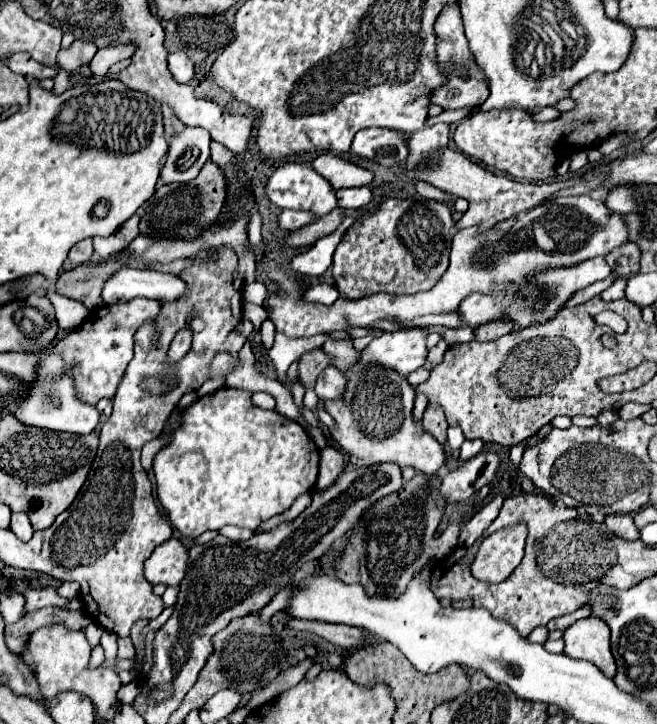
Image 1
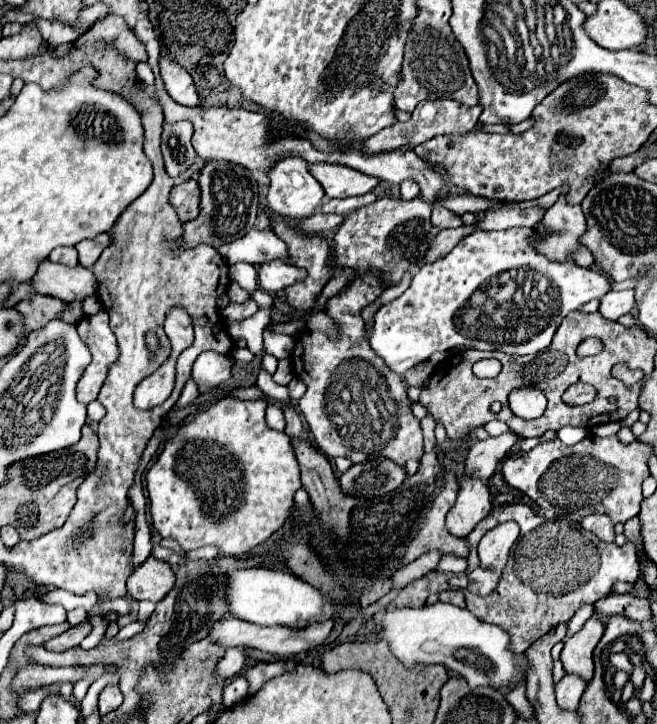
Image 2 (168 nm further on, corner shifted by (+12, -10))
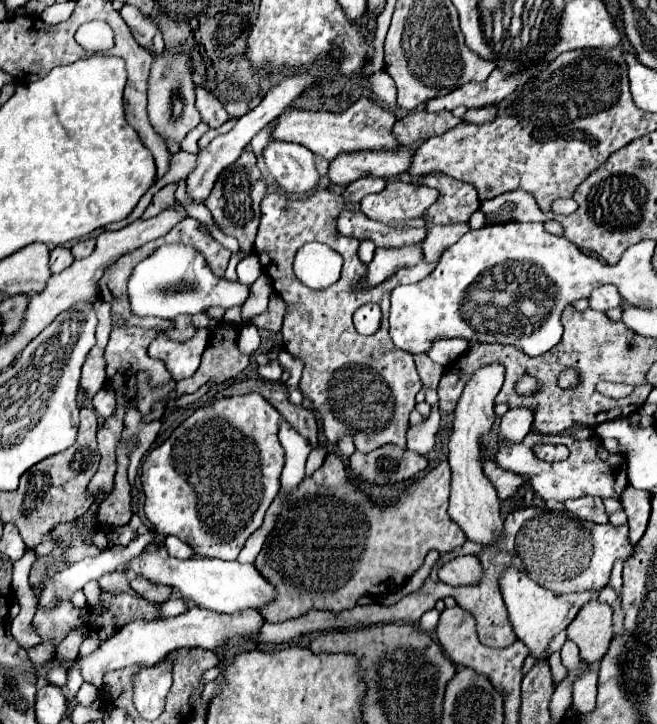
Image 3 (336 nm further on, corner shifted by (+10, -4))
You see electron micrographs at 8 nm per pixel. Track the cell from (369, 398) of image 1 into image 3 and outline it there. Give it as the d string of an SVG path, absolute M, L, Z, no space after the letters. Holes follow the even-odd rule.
M276 192L268 194L260 206L262 220L254 250L264 266L264 272L272 278L276 294L288 302L288 312L282 326L284 348L304 364L300 390L320 414L322 430L328 442L338 444L342 436L350 436L358 452L372 452L388 442L406 448L406 432L410 428L408 418L414 410L414 396L420 392L422 382L414 368L412 354L394 348L388 336L390 292L400 284L422 280L432 272L434 264L426 264L422 260L412 268L400 268L378 286L360 288L360 280L366 274L366 264L362 264L356 256L358 242L338 236L336 218L342 208L360 210L358 204L344 206L342 196L332 192L316 192L300 200L292 200ZM312 240L328 244L344 258L340 280L324 290L304 286L292 270L298 248ZM368 302L376 302L382 310L382 324L372 336L358 334L352 324L352 314Z

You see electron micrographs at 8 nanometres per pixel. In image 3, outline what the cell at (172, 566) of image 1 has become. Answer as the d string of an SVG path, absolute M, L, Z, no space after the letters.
M136 576L134 580L130 580L130 586L134 588L134 592L138 596L146 598L148 602L156 602L156 604L168 600L170 594L172 594L172 588L170 586L164 586L164 584L158 586L158 584L154 584L154 582L150 582L150 580L142 578L142 576Z

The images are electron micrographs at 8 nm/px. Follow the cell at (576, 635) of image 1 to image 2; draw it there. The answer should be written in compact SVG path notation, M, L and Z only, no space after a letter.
M592 616L582 628L580 632L576 632L574 636L570 636L568 640L564 640L564 650L562 650L562 664L564 670L568 674L578 674L582 676L586 682L592 680L594 674L594 662L592 662L592 652L596 648L596 644L600 642L604 634L604 624L602 620L598 620L596 616Z

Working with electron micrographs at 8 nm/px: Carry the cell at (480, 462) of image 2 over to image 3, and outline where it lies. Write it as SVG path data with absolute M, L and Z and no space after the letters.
M512 408L508 410L502 420L500 420L500 430L498 430L498 442L520 442L524 436L530 432L532 424L532 414L528 408Z

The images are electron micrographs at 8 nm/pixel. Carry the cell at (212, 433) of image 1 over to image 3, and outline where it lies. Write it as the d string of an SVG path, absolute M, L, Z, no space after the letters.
M258 394L220 398L198 408L164 444L152 448L140 466L140 480L146 494L144 512L154 530L162 536L178 536L192 546L198 556L236 560L246 540L260 528L266 508L278 494L284 466L284 452L278 442L278 420L278 410Z

